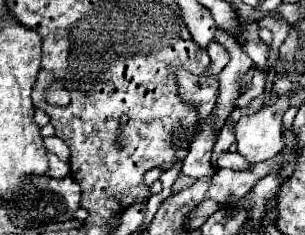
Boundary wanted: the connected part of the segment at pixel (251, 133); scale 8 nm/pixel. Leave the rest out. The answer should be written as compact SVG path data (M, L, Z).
M283 94L271 108L263 106L255 116L247 116L235 124L237 152L251 164L265 162L283 150L281 118L289 108L289 96Z

